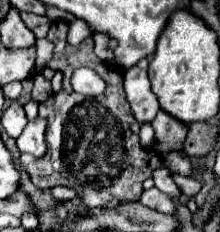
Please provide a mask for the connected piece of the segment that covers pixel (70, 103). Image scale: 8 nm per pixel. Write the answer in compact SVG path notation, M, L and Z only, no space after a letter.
M54 21L48 39L56 45L52 59L72 59L72 73L78 67L90 67L106 81L106 91L98 97L86 97L72 89L70 73L66 73L64 85L58 93L40 103L40 117L48 121L46 143L48 153L44 161L34 159L32 155L20 153L20 167L30 175L32 183L40 189L48 189L54 185L70 187L78 193L86 207L104 207L114 209L122 203L138 201L142 195L144 179L152 177L152 151L140 145L138 135L130 131L130 125L136 121L132 109L126 101L126 93L122 89L122 73L118 69L110 69L100 57L94 53L94 43L82 43L82 47L70 47L66 41L68 23Z

